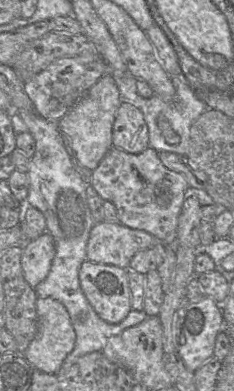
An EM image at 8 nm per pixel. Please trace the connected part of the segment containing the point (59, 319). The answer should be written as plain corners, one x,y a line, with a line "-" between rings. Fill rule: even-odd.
50,297
36,301
38,330
34,339
23,353
34,369
48,374
57,374
65,358
73,350
76,333
65,306

